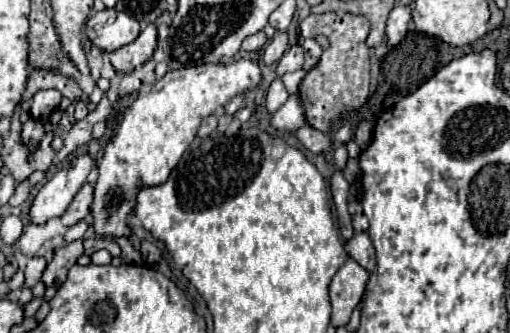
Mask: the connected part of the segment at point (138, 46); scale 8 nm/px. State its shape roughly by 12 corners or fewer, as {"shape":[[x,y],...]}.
{"shape":[[150,23],[132,44],[110,52],[118,72],[148,62],[158,46]]}

